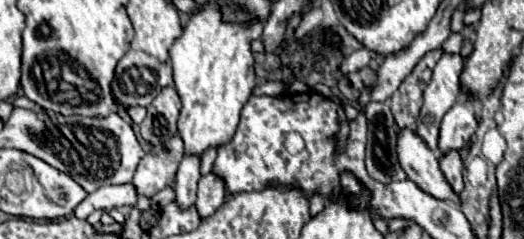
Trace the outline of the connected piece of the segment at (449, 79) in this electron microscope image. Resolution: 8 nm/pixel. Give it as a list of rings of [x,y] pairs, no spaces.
[[[445,52],[433,70],[429,86],[425,88],[425,102],[417,118],[417,132],[431,150],[437,148],[441,118],[457,102],[457,96],[461,94],[459,86],[461,70],[463,56]]]

